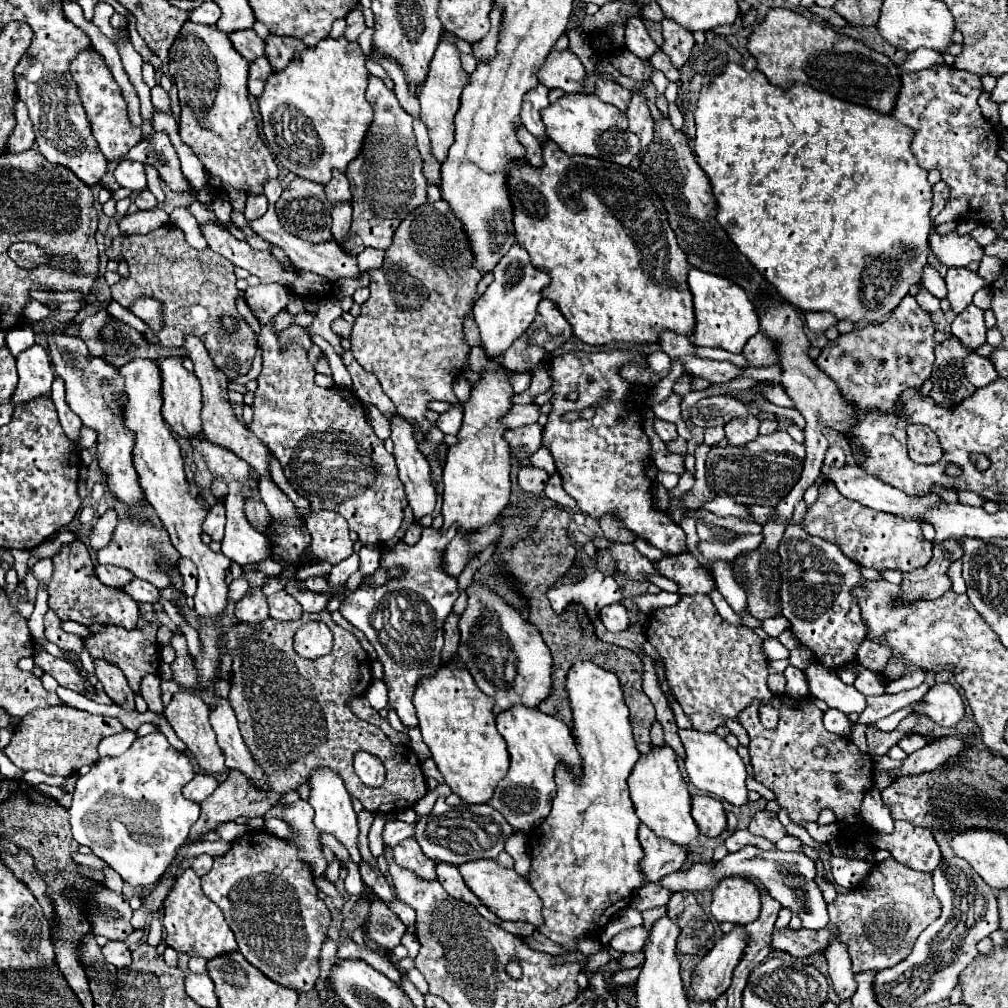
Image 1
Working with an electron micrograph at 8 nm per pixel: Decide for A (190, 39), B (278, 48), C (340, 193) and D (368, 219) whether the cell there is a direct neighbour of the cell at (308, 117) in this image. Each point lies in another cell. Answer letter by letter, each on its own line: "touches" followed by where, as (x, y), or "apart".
A: touches (272, 156)
B: touches (289, 60)
C: touches (331, 174)
D: touches (368, 124)

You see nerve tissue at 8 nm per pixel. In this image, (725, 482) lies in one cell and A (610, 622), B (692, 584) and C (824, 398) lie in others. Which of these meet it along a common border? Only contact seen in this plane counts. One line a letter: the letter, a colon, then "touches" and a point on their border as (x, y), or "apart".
A: apart
B: apart
C: touches (798, 478)

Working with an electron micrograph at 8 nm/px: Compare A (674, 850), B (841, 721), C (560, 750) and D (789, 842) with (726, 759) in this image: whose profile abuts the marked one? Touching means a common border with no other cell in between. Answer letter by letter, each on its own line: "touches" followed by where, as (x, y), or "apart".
A: apart
B: apart
C: apart
D: apart

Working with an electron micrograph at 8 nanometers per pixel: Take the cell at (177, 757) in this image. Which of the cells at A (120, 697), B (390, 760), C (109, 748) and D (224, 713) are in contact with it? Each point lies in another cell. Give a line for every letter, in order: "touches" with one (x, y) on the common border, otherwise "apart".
A: apart
B: touches (193, 823)
C: touches (121, 753)
D: apart

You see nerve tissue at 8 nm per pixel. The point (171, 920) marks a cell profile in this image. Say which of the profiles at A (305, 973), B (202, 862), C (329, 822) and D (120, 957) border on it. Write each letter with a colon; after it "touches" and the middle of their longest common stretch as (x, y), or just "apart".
A: touches (222, 912)
B: touches (194, 872)
C: apart
D: apart

